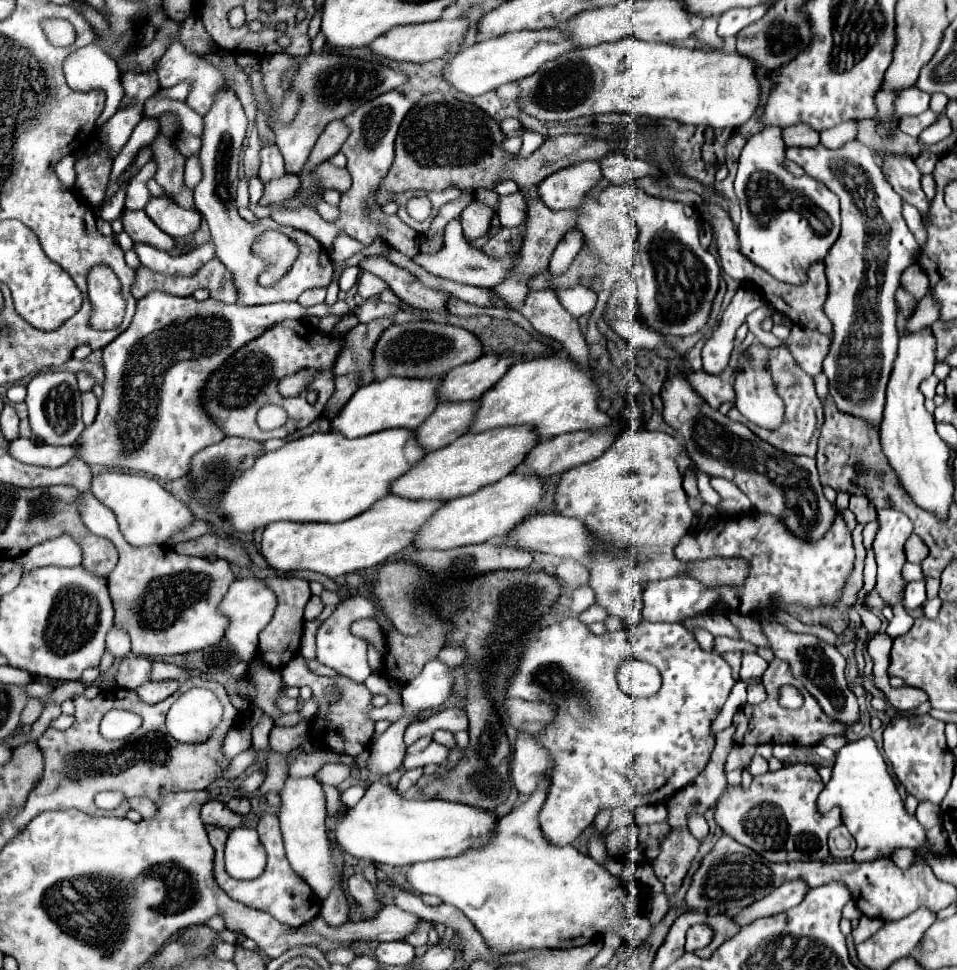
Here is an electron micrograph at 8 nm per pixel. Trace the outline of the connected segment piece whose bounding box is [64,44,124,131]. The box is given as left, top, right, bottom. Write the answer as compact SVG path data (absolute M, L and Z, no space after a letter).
M98 44L80 48L66 58L64 64L66 82L72 90L94 90L100 88L106 93L106 102L102 114L96 122L96 131L118 110L118 104L124 96L120 84L120 70L116 60Z

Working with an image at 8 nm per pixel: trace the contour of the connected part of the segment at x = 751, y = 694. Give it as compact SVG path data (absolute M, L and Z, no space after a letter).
M752 684L748 688L748 704L760 704L762 700L766 700L766 690L762 684Z

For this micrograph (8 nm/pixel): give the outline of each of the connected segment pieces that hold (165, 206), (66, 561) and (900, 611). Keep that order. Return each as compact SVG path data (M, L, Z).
M152 198L144 212L152 218L152 222L166 234L170 234L172 238L184 238L190 236L194 232L194 224L196 224L196 216L186 210L180 208L178 204L166 200L166 198Z
M58 536L30 548L22 556L22 572L28 572L38 566L78 566L82 562L82 548L72 536Z
M878 512L878 524L880 524L880 530L878 530L878 536L874 538L874 554L876 554L876 562L878 562L878 576L876 576L876 592L882 596L882 600L892 608L894 612L894 618L890 620L888 628L886 628L886 634L896 638L900 634L906 634L908 628L912 626L912 616L908 614L908 610L904 608L902 604L902 596L904 596L904 590L906 590L906 580L902 576L902 568L904 564L908 562L906 560L906 552L904 552L904 544L906 540L912 536L912 522L910 518L906 518L902 512Z

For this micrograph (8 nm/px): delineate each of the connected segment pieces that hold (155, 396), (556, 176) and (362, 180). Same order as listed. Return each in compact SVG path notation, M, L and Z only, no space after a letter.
M162 290L148 292L138 300L136 314L126 332L104 348L104 396L96 420L84 428L74 444L78 458L88 466L116 466L160 480L176 480L188 474L194 454L224 438L202 410L202 404L198 404L208 376L230 354L260 336L266 328L288 318L324 318L332 314L348 314L348 304L338 300L334 306L318 304L312 308L304 308L298 302L228 306L220 300L198 302L192 296L182 298Z
M584 160L582 164L574 164L550 174L538 184L538 190L548 208L566 210L578 208L578 200L582 200L582 196L586 196L586 192L590 192L600 180L600 162Z
M392 90L382 96L376 96L374 100L370 100L370 104L358 106L352 112L352 116L346 116L344 122L350 128L350 136L344 142L342 152L348 158L348 172L352 174L352 188L342 194L342 200L338 204L340 218L336 222L322 220L314 208L302 206L302 204L296 208L274 208L272 218L282 226L290 226L290 228L310 234L326 249L332 246L338 234L346 234L364 244L372 244L376 238L382 238L392 248L414 258L420 252L418 248L420 234L416 234L410 226L406 226L398 216L384 214L382 206L376 202L376 190L394 162L394 138L398 132L398 126L410 108L412 108L412 102L404 98L398 90Z

